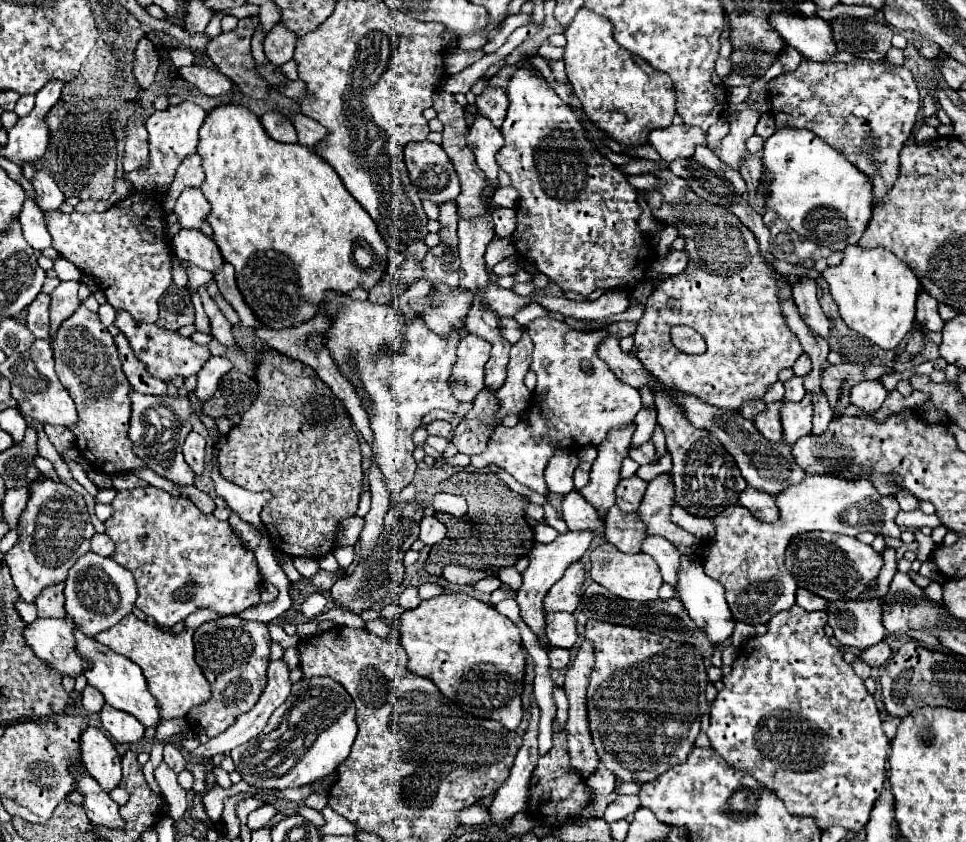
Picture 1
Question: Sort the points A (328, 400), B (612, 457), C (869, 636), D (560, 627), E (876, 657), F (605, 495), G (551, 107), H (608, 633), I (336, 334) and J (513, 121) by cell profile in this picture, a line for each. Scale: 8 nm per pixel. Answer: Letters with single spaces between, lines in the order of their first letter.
A
B F
C
D
E
G J
H
I

